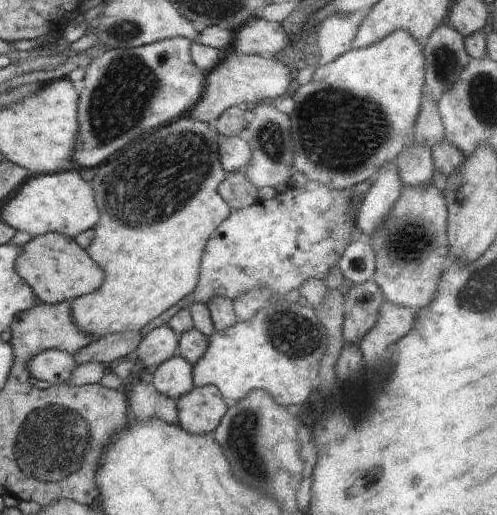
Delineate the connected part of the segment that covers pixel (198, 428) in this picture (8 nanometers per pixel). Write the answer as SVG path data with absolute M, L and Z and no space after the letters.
M215 385L194 386L174 401L178 408L178 424L196 435L213 434L229 407Z

